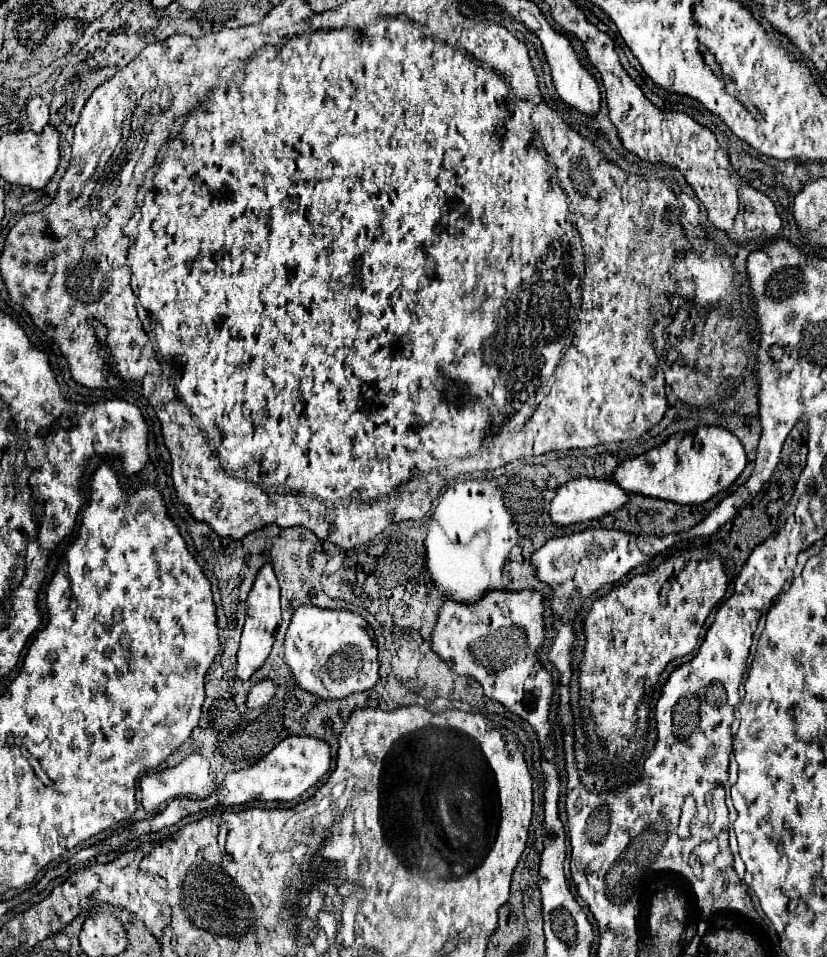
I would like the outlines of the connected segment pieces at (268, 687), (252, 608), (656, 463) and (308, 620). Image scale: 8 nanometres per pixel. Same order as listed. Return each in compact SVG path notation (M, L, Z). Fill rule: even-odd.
M269 679L259 681L249 689L245 705L249 709L257 709L257 707L265 705L273 697L273 693L275 693L275 683L271 683Z
M265 563L257 577L255 583L249 591L247 597L247 619L243 625L243 635L241 635L241 647L237 653L237 677L241 677L243 681L249 679L269 657L271 653L271 645L275 641L275 631L281 623L281 607L279 607L279 583L277 577L273 573L273 565Z
M697 427L693 433L693 449L677 459L677 448L681 443L681 433L669 437L659 447L627 459L619 465L613 479L627 493L641 493L655 499L669 499L673 503L705 503L713 495L725 491L745 469L747 459L741 441L721 427Z
M301 605L293 613L285 635L285 661L291 661L291 671L305 691L325 699L341 699L355 691L371 689L377 683L379 651L369 623L347 609Z

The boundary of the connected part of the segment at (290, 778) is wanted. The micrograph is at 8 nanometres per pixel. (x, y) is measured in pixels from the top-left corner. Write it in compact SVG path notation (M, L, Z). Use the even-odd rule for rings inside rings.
M309 735L285 737L259 763L255 763L247 769L229 773L223 779L223 783L219 785L219 789L207 799L203 799L203 801L175 801L175 803L169 803L169 809L165 809L163 813L145 819L145 833L169 827L169 825L177 823L179 819L183 819L185 815L199 813L203 809L215 809L215 807L223 807L223 805L239 805L239 803L247 803L247 801L291 801L291 799L299 797L301 793L305 793L309 787L313 787L327 773L329 765L331 765L331 745L327 741L317 739L317 737L309 737Z

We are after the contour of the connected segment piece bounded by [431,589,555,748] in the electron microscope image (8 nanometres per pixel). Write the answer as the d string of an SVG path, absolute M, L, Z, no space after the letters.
M489 591L477 603L445 601L431 639L431 649L459 675L477 679L487 697L499 701L519 717L529 719L541 748L550 735L549 705L555 695L553 677L541 665L539 651L545 641L545 597L541 591Z

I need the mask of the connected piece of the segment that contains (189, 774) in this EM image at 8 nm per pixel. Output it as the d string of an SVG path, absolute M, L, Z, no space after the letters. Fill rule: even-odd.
M191 753L177 767L161 769L141 777L141 803L147 813L155 813L165 801L203 797L209 781L209 763L199 753Z

